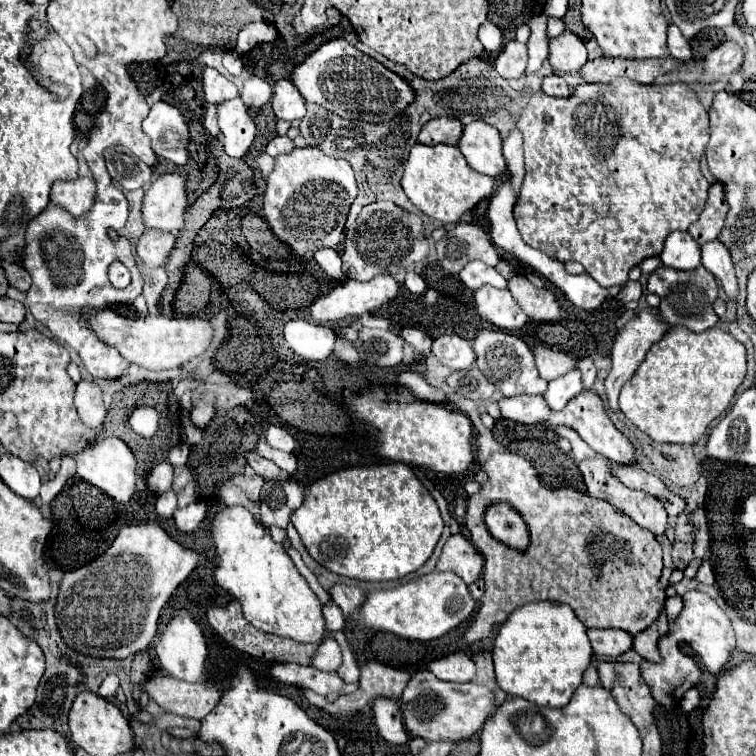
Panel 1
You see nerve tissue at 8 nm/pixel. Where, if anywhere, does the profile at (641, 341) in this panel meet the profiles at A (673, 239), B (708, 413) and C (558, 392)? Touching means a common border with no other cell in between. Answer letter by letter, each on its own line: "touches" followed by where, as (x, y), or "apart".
A: apart
B: touches (638, 367)
C: apart

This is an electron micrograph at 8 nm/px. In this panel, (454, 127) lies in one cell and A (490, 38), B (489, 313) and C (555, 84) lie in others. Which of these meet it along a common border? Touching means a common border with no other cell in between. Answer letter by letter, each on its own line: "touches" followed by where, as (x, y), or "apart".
A: apart
B: apart
C: apart

